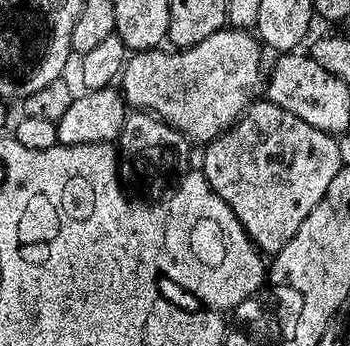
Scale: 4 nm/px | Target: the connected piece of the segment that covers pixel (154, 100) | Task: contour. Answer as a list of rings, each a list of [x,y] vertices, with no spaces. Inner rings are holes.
[[[238,28],[218,30],[213,32],[213,36],[205,36],[201,44],[193,44],[186,48],[156,48],[135,52],[128,57],[127,65],[123,68],[121,93],[128,107],[156,114],[158,118],[181,131],[192,143],[206,144],[214,140],[218,134],[224,134],[251,105],[258,95],[255,93],[258,90],[260,93],[261,83],[265,78],[263,54],[265,55],[265,50],[258,37]]]

